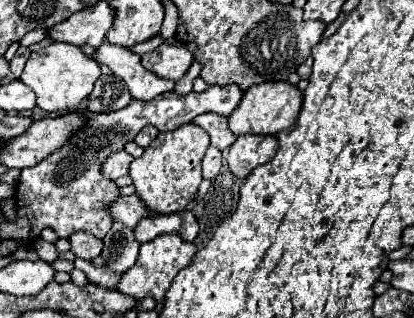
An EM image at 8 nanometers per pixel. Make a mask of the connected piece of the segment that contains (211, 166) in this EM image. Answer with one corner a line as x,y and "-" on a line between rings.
211,145
203,157
203,177
215,179
219,175
219,169
221,169
221,151

